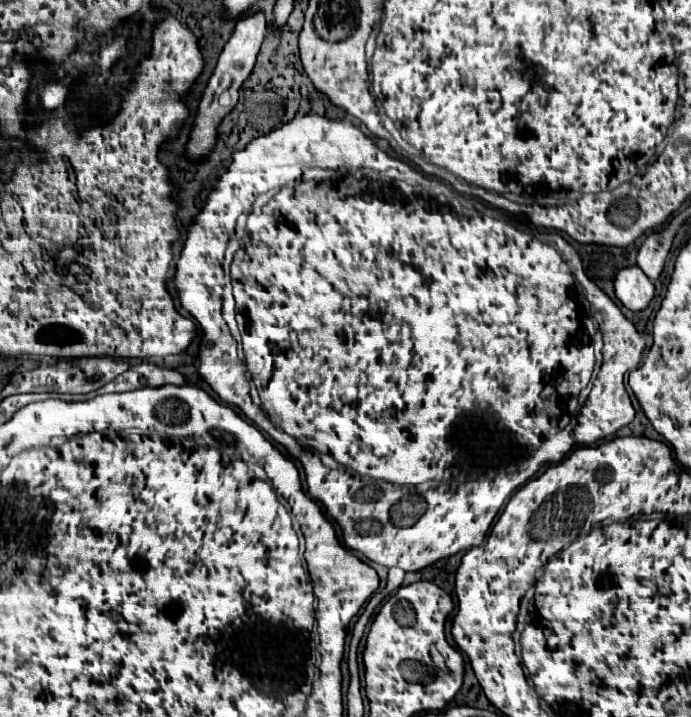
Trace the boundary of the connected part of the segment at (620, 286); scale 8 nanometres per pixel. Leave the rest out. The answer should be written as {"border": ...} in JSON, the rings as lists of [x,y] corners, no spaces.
{"border":[[[638,266],[620,270],[614,280],[614,288],[620,302],[634,312],[644,310],[654,298],[654,284]]]}

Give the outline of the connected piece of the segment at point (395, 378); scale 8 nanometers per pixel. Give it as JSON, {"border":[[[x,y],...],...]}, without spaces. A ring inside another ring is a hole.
{"border":[[[306,114],[306,116],[298,116],[298,118],[294,118],[294,120],[290,120],[290,122],[286,122],[286,124],[284,124],[284,126],[280,126],[280,128],[276,128],[276,130],[272,130],[272,132],[270,132],[270,134],[264,134],[264,136],[258,136],[258,138],[254,138],[254,140],[252,140],[252,142],[250,142],[250,144],[248,144],[248,146],[246,146],[246,148],[244,148],[244,150],[240,150],[240,152],[236,152],[236,154],[234,154],[234,156],[232,156],[232,164],[230,164],[230,166],[228,166],[228,170],[226,170],[226,172],[224,172],[224,174],[222,174],[222,176],[220,176],[220,178],[218,178],[218,182],[216,182],[216,186],[214,186],[214,190],[212,190],[212,192],[210,192],[210,194],[208,194],[208,200],[206,200],[206,204],[204,204],[204,208],[202,208],[202,210],[200,210],[200,212],[198,212],[198,214],[196,214],[196,216],[194,216],[194,220],[192,220],[192,224],[190,224],[190,228],[188,228],[188,236],[186,236],[186,242],[184,242],[184,248],[182,248],[182,252],[180,252],[180,260],[178,260],[178,264],[176,264],[176,274],[174,274],[174,286],[176,286],[176,290],[178,290],[178,298],[180,298],[180,304],[182,304],[182,308],[184,308],[184,310],[186,310],[186,312],[188,312],[188,314],[190,314],[190,316],[192,316],[192,318],[196,318],[196,322],[198,322],[198,324],[200,324],[200,328],[202,328],[202,344],[200,344],[200,350],[198,350],[198,362],[200,362],[200,366],[198,366],[198,374],[200,374],[200,376],[202,376],[202,378],[204,378],[204,380],[206,380],[206,382],[208,382],[208,384],[210,384],[210,386],[212,386],[212,390],[214,390],[214,392],[216,392],[216,394],[218,394],[218,396],[220,396],[220,398],[222,398],[222,400],[224,400],[224,402],[228,402],[228,404],[232,404],[232,406],[238,406],[238,408],[240,408],[240,410],[242,410],[242,412],[244,412],[244,416],[246,416],[246,418],[248,418],[248,420],[252,420],[252,422],[254,422],[254,424],[256,424],[256,426],[258,426],[258,428],[260,428],[260,430],[264,430],[264,432],[266,432],[266,434],[268,434],[268,436],[270,436],[270,438],[272,438],[272,440],[276,440],[276,442],[278,442],[278,444],[282,444],[282,446],[284,446],[284,448],[286,448],[286,450],[288,450],[288,452],[290,452],[290,456],[294,456],[294,458],[296,458],[296,460],[300,460],[300,462],[302,462],[302,466],[304,466],[304,474],[306,474],[306,484],[308,484],[308,494],[310,494],[310,496],[312,496],[312,498],[316,498],[316,500],[318,500],[318,502],[322,502],[322,504],[324,504],[324,508],[326,508],[326,512],[328,512],[328,514],[330,514],[330,516],[332,516],[332,518],[334,518],[334,520],[336,520],[336,522],[338,522],[338,524],[340,524],[340,528],[342,528],[342,536],[344,536],[344,542],[346,542],[346,546],[348,546],[348,548],[350,548],[350,550],[356,550],[356,552],[360,552],[360,554],[364,554],[364,556],[366,556],[366,558],[368,558],[368,560],[372,560],[372,562],[376,562],[376,564],[382,564],[382,566],[386,566],[386,568],[392,568],[392,566],[398,566],[398,568],[402,568],[402,570],[406,570],[406,572],[416,572],[416,570],[422,570],[422,568],[426,568],[426,566],[432,566],[432,564],[434,564],[434,562],[438,562],[438,560],[442,560],[442,558],[448,558],[448,556],[454,556],[454,554],[458,554],[458,552],[462,552],[462,550],[470,550],[470,548],[474,548],[474,546],[480,546],[480,544],[482,544],[482,542],[484,542],[484,538],[486,538],[486,534],[488,534],[488,530],[490,530],[490,526],[492,526],[492,522],[494,522],[494,518],[496,518],[496,514],[498,514],[498,512],[500,512],[500,508],[502,508],[502,506],[504,506],[504,502],[506,502],[506,498],[508,498],[508,496],[510,496],[510,494],[512,494],[512,492],[514,492],[514,490],[518,490],[518,488],[520,488],[520,486],[522,486],[522,484],[525,484],[525,483],[526,483],[526,482],[527,482],[527,481],[529,481],[529,480],[530,480],[530,479],[531,479],[531,478],[532,478],[532,476],[531,476],[531,474],[529,474],[529,473],[528,473],[528,472],[527,472],[527,471],[526,471],[526,470],[520,470],[520,471],[518,471],[518,472],[516,472],[516,473],[512,473],[512,474],[510,474],[510,472],[514,472],[514,470],[516,470],[516,464],[518,464],[518,462],[520,462],[520,460],[524,460],[524,458],[528,458],[528,456],[532,456],[532,455],[533,455],[533,454],[536,454],[536,455],[537,455],[537,454],[538,454],[538,455],[540,455],[540,454],[541,454],[541,455],[542,455],[542,457],[545,457],[545,460],[544,460],[544,462],[543,462],[543,463],[546,463],[546,464],[547,464],[547,463],[549,463],[549,464],[550,464],[550,463],[552,463],[552,462],[557,462],[557,463],[558,463],[558,462],[560,462],[560,461],[562,461],[562,460],[563,460],[563,458],[564,458],[564,457],[565,457],[565,456],[566,456],[566,454],[567,454],[567,453],[569,453],[569,452],[570,452],[570,451],[571,451],[571,449],[572,449],[572,448],[573,448],[573,446],[574,446],[574,444],[575,444],[575,443],[576,443],[576,444],[594,444],[594,442],[598,442],[598,440],[602,440],[602,438],[610,438],[610,436],[614,436],[614,434],[616,434],[616,432],[618,432],[618,430],[620,430],[620,428],[624,428],[624,426],[628,426],[628,424],[630,424],[630,422],[632,422],[632,420],[634,420],[634,416],[636,416],[636,412],[634,412],[634,408],[632,408],[632,402],[630,402],[630,396],[628,396],[628,392],[626,392],[626,388],[624,388],[624,374],[626,374],[626,372],[628,372],[628,370],[630,370],[630,368],[636,368],[636,366],[638,366],[638,364],[640,364],[640,362],[641,362],[641,360],[642,360],[642,352],[644,352],[644,348],[646,348],[646,340],[644,340],[644,336],[642,336],[642,334],[640,334],[640,332],[638,332],[638,330],[636,330],[636,326],[634,326],[634,324],[632,324],[632,322],[630,322],[630,320],[628,320],[628,318],[626,318],[626,316],[624,316],[624,314],[622,314],[622,310],[620,310],[620,308],[618,308],[618,306],[616,306],[616,302],[614,302],[614,300],[610,300],[610,298],[608,298],[608,296],[606,296],[606,292],[604,292],[604,290],[602,290],[602,288],[600,288],[600,286],[597,286],[597,285],[596,285],[596,284],[595,284],[595,283],[594,283],[594,282],[593,282],[593,281],[592,281],[592,280],[591,280],[591,279],[590,279],[590,278],[589,278],[589,277],[588,277],[588,275],[587,275],[587,273],[586,273],[586,270],[585,270],[585,267],[584,267],[584,266],[583,266],[583,264],[582,264],[582,261],[581,261],[581,258],[580,258],[580,255],[579,255],[579,254],[578,254],[578,252],[577,252],[577,251],[576,251],[576,250],[575,250],[575,249],[574,249],[574,248],[573,248],[573,246],[572,246],[572,245],[570,245],[570,244],[569,244],[569,243],[568,243],[568,242],[567,242],[567,241],[566,241],[566,240],[565,240],[565,238],[564,238],[564,237],[562,237],[562,238],[563,238],[563,242],[554,242],[554,243],[555,243],[555,247],[556,247],[556,248],[554,248],[554,246],[552,246],[552,244],[548,244],[548,242],[544,242],[544,240],[542,240],[542,238],[538,238],[538,232],[534,232],[534,228],[532,228],[532,226],[530,226],[530,224],[526,224],[526,222],[524,222],[524,220],[522,220],[522,226],[520,226],[520,224],[518,224],[518,222],[516,222],[516,220],[512,220],[512,216],[510,216],[510,214],[508,214],[508,212],[504,212],[504,210],[498,210],[498,208],[494,208],[494,206],[488,206],[488,204],[486,204],[486,202],[482,202],[482,200],[478,200],[478,198],[472,198],[472,196],[462,196],[462,194],[460,194],[460,192],[456,192],[456,190],[452,190],[452,188],[450,188],[450,186],[448,186],[448,184],[446,184],[446,182],[442,182],[442,180],[436,180],[436,182],[438,182],[438,184],[434,184],[434,186],[424,186],[424,184],[420,184],[420,182],[416,182],[416,180],[429,180],[429,179],[428,179],[428,177],[427,177],[427,176],[425,176],[425,175],[424,175],[424,174],[423,174],[423,173],[422,173],[422,172],[421,172],[421,174],[420,174],[420,172],[419,172],[419,170],[418,170],[418,169],[416,169],[416,168],[415,168],[415,167],[412,167],[412,166],[411,166],[411,165],[410,165],[410,164],[409,164],[409,163],[408,163],[408,162],[404,162],[404,161],[403,161],[403,160],[402,160],[402,159],[400,159],[400,158],[398,158],[398,157],[395,157],[395,156],[392,156],[392,155],[388,155],[388,154],[387,154],[387,153],[386,153],[386,152],[384,152],[384,150],[380,150],[380,148],[378,148],[378,146],[374,146],[374,148],[372,148],[372,146],[366,146],[366,144],[364,144],[364,146],[362,146],[362,142],[366,142],[366,144],[368,144],[368,142],[370,142],[370,144],[372,144],[372,140],[370,140],[370,138],[368,138],[368,136],[366,136],[366,134],[364,134],[364,132],[362,132],[362,130],[360,130],[360,128],[356,128],[356,126],[354,126],[354,124],[352,124],[352,122],[350,122],[350,120],[346,120],[346,118],[342,118],[342,120],[336,120],[336,118],[326,118],[326,116],[318,116],[318,114]],[[258,194],[259,194],[259,195],[266,195],[266,196],[267,196],[267,197],[268,197],[268,198],[269,198],[269,200],[268,200],[268,202],[266,202],[266,204],[264,204],[264,206],[259,206],[259,208],[258,208],[258,209],[256,209],[256,207],[255,207],[255,201],[254,201],[254,198],[256,198],[256,199],[257,199],[257,197],[258,197],[258,196],[259,196],[259,195],[258,195]],[[240,214],[248,214],[248,215],[247,215],[247,222],[246,222],[246,234],[244,234],[244,238],[242,238],[242,240],[240,240],[240,248],[238,248],[238,252],[236,252],[236,254],[234,254],[234,258],[232,258],[232,268],[230,268],[230,278],[232,278],[232,288],[234,288],[234,298],[236,298],[236,312],[238,312],[238,316],[240,316],[240,322],[242,322],[242,324],[238,324],[238,326],[240,326],[240,334],[242,334],[242,346],[244,346],[244,356],[246,356],[246,370],[248,370],[248,372],[250,372],[250,378],[252,378],[252,382],[254,382],[254,386],[256,386],[256,390],[258,390],[258,394],[260,394],[260,400],[262,400],[262,410],[264,410],[264,412],[266,412],[266,414],[268,414],[268,416],[264,416],[264,412],[260,412],[260,408],[256,408],[256,406],[254,406],[254,402],[252,402],[252,398],[250,398],[250,380],[248,380],[248,374],[246,374],[246,372],[244,372],[244,364],[240,364],[240,358],[238,358],[238,350],[236,350],[236,342],[234,342],[234,338],[233,338],[233,336],[232,336],[232,334],[230,334],[230,330],[229,330],[229,327],[228,327],[228,324],[226,324],[226,322],[224,322],[224,318],[222,318],[222,314],[220,314],[220,310],[222,310],[222,286],[224,286],[224,284],[222,284],[222,280],[228,280],[228,260],[226,260],[226,256],[224,256],[224,252],[226,252],[226,246],[228,246],[228,240],[230,240],[230,238],[232,238],[232,236],[234,236],[234,226],[236,226],[236,220],[238,220],[238,216],[240,216]],[[574,276],[575,276],[575,280],[576,280],[576,281],[578,281],[578,283],[579,283],[579,285],[580,285],[580,286],[581,286],[581,287],[582,287],[582,288],[583,288],[583,290],[586,290],[586,300],[582,300],[582,298],[580,298],[580,312],[578,312],[578,294],[576,294],[576,288],[574,288]],[[588,300],[590,300],[590,304],[592,304],[592,310],[594,310],[594,316],[596,316],[596,322],[598,322],[598,324],[600,324],[600,332],[602,332],[602,338],[604,338],[604,348],[602,348],[602,356],[604,356],[604,364],[602,364],[602,368],[600,368],[600,370],[598,370],[598,376],[596,376],[596,380],[594,380],[594,386],[592,386],[592,392],[590,392],[590,396],[588,396],[588,400],[586,400],[586,404],[584,404],[584,408],[582,408],[582,412],[580,412],[580,402],[578,402],[578,396],[580,396],[580,390],[584,390],[584,388],[586,388],[586,386],[588,386],[588,382],[590,382],[590,378],[592,378],[592,374],[594,374],[594,366],[596,366],[596,356],[594,356],[594,346],[592,346],[592,342],[594,342],[594,336],[596,336],[596,322],[594,322],[594,320],[592,320],[592,310],[590,310],[590,304],[588,304]],[[348,436],[356,436],[356,438],[354,438],[354,442],[350,442],[350,444],[352,444],[352,448],[354,448],[354,450],[356,450],[356,452],[336,452],[336,448],[344,448],[344,444],[348,444]],[[308,448],[312,448],[312,450],[316,450],[316,452],[318,452],[318,454],[320,454],[320,452],[332,452],[332,454],[334,454],[334,458],[336,458],[336,460],[338,460],[338,462],[340,462],[340,464],[342,464],[342,466],[344,466],[344,470],[330,470],[330,468],[326,468],[326,466],[324,466],[324,464],[322,464],[322,462],[320,462],[320,456],[316,456],[316,452],[308,452]],[[452,478],[454,478],[454,480],[464,480],[464,482],[467,482],[467,483],[465,483],[465,484],[460,484],[460,486],[456,486],[456,488],[452,488],[452,486],[446,486],[446,484],[442,484],[442,486],[440,486],[440,488],[432,488],[432,490],[428,490],[428,492],[426,492],[426,494],[416,494],[416,492],[414,492],[414,488],[400,488],[400,486],[398,486],[398,484],[406,484],[406,486],[418,486],[418,484],[422,484],[422,482],[428,482],[428,480],[436,480],[436,482],[446,482],[446,480],[452,480]]]}

